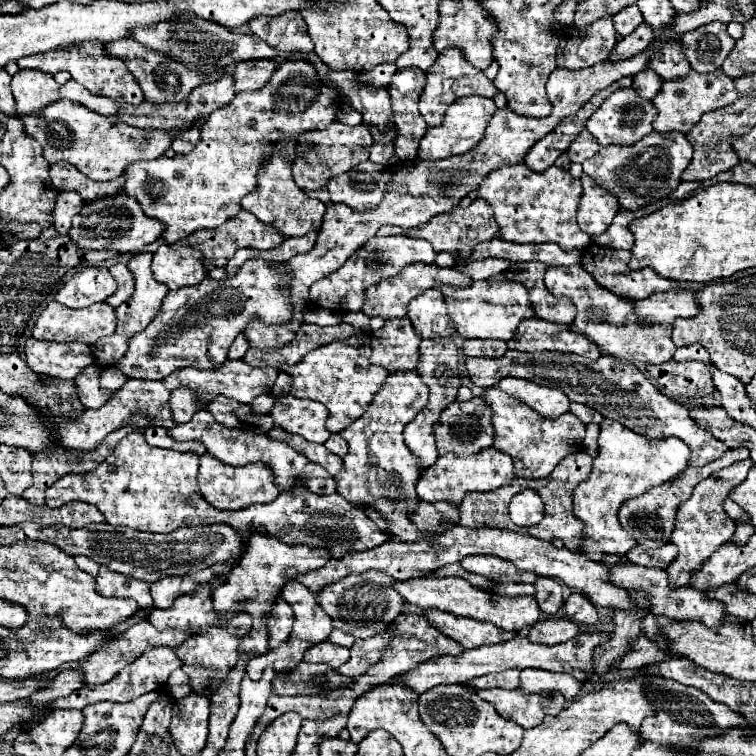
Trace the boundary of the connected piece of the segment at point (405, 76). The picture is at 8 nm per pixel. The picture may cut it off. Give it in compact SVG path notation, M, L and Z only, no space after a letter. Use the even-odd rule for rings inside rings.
M407 67L393 75L391 85L389 85L389 95L395 105L397 103L407 105L407 103L415 101L415 95L417 97L421 95L423 87L425 87L425 73L421 69Z

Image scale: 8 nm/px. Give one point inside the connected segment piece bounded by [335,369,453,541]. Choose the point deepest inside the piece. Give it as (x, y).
(380, 471)

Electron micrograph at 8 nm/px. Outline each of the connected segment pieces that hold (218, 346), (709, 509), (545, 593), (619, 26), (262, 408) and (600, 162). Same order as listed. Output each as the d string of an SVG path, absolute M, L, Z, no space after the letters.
M249 259L235 277L231 279L221 279L221 281L213 281L211 277L207 277L203 283L193 285L193 287L183 287L177 291L169 291L167 297L163 299L163 305L155 317L155 321L151 321L151 325L147 329L143 329L141 333L135 333L129 341L129 349L123 355L123 361L119 361L117 369L123 369L123 373L127 373L127 379L163 379L169 373L173 373L175 369L183 369L183 367L195 367L195 369L215 369L219 365L223 365L223 361L227 359L227 349L231 347L233 339L245 329L245 325L253 319L263 319L265 323L287 323L291 319L291 305L289 305L289 293L287 289L287 275L283 271L275 271L271 269L273 263L271 261L263 261L263 259Z
M745 459L745 461L739 461L735 465L721 469L719 473L715 473L715 475L703 479L699 485L695 485L691 497L683 505L679 505L679 511L675 517L675 529L671 533L671 543L677 545L679 555L667 567L671 587L687 585L691 571L699 569L711 557L711 553L715 553L725 541L731 539L731 533L735 533L735 521L727 519L727 515L723 513L723 501L727 499L729 491L735 485L745 481L751 465L753 465L753 461Z
M537 577L535 579L535 599L539 603L539 609L547 615L557 613L557 609L563 605L563 589L561 585L551 577Z
M631 5L627 9L621 9L619 13L613 15L613 23L615 23L615 29L619 35L629 35L635 31L637 25L643 23L643 15L639 13L639 7L637 5Z
M259 395L259 399L255 399L251 407L255 409L255 413L269 413L273 409L273 403L275 399L271 395Z
M649 133L639 145L609 145L601 147L591 159L583 161L583 171L603 189L619 199L621 209L637 211L655 199L667 197L681 183L681 173L689 165L693 147L685 133Z

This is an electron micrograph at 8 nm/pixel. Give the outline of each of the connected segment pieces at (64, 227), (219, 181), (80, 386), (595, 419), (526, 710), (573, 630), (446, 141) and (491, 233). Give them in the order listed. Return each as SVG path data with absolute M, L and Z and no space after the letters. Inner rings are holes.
M59 193L57 201L55 201L55 209L53 209L53 219L55 219L55 229L61 235L67 235L69 227L71 227L71 219L73 215L77 215L83 209L83 199L77 193Z
M285 61L263 89L255 93L237 93L231 105L225 105L223 109L217 109L215 113L211 113L211 117L201 127L201 143L191 153L175 155L173 159L159 157L157 161L141 161L141 163L127 165L127 169L123 171L125 193L129 197L135 197L149 217L155 217L165 225L161 239L169 245L175 245L195 229L215 229L227 219L237 217L237 213L243 209L241 199L247 193L251 193L251 189L255 189L257 185L257 179L255 179L257 169L261 165L263 155L269 149L269 143L279 143L284 138L288 140L297 138L297 135L309 129L325 129L333 121L335 109L337 107L333 101L333 93L325 89L325 97L323 97L323 87L317 85L317 73L311 63ZM287 93L289 97L291 95L295 97L293 105L289 107L285 101Z
M89 365L89 369L83 369L79 377L75 377L75 385L81 403L89 409L105 405L111 399L111 395L115 395L115 393L103 393L103 389L99 389L99 371L93 365Z
M571 403L571 413L575 417L579 417L583 423L601 423L603 421L603 415L587 405L581 405L581 403Z
M479 689L479 697L489 701L503 719L531 729L547 715L559 715L565 707L561 693L525 693L521 689Z
M545 619L545 621L537 621L527 637L535 643L543 643L543 645L557 645L563 641L573 639L579 633L579 627L569 621L569 619Z
M481 96L461 97L447 109L443 125L427 129L419 145L419 159L421 161L441 161L443 157L461 155L461 153L475 149L475 145L479 145L479 141L483 139L483 133L496 110L493 99Z
M477 197L477 199L473 199L473 203L469 207L465 207L465 209L455 207L455 209L451 209L451 213L439 213L439 217L433 217L431 221L427 221L427 225L419 225L419 229L403 229L397 225L383 225L377 231L377 237L385 237L385 235L419 237L419 239L429 241L437 253L445 251L445 253L451 253L457 261L461 261L461 259L471 257L471 249L475 249L475 245L479 245L483 241L491 241L491 237L495 237L497 233L499 233L499 227L493 221L487 201Z

